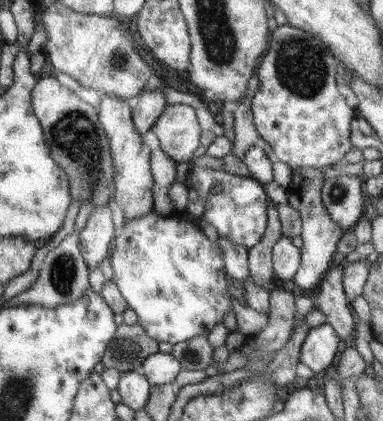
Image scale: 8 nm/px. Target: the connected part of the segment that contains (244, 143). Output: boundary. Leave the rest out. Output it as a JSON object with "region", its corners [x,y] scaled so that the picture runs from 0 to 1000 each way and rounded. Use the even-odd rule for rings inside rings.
{"region":[[[655,233],[634,238],[611,266],[614,335],[606,340],[608,352],[601,363],[624,378],[632,378],[655,349],[679,340],[676,316],[661,292],[653,245]]]}

